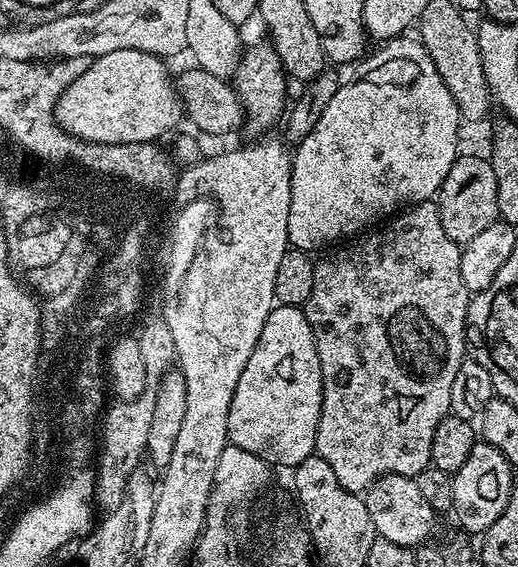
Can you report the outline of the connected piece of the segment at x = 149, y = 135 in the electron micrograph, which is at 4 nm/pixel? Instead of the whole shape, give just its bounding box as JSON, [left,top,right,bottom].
[56,49,183,144]

